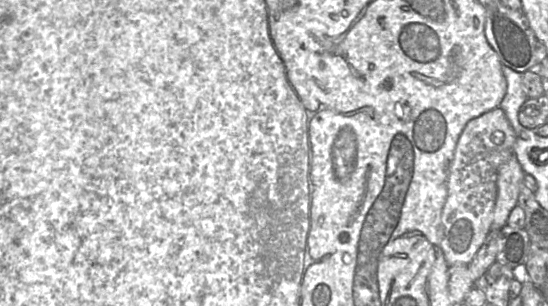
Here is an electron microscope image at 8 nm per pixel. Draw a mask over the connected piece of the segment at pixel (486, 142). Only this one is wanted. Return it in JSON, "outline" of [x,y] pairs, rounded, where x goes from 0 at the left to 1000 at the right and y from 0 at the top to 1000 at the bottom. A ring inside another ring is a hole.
{"outline":[[[912,350],[859,389],[847,415],[821,539],[818,637],[805,703],[805,814],[818,873],[856,866],[894,758],[909,556],[938,503],[940,461],[942,435]]]}

